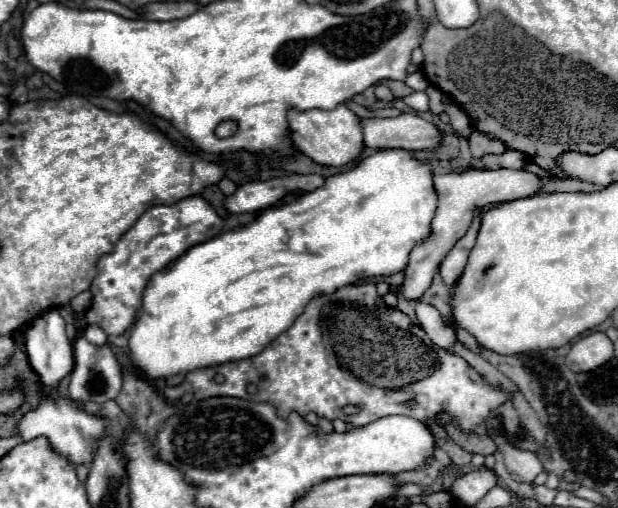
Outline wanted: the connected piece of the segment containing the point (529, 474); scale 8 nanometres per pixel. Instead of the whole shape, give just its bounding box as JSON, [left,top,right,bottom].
[487,419,545,483]

